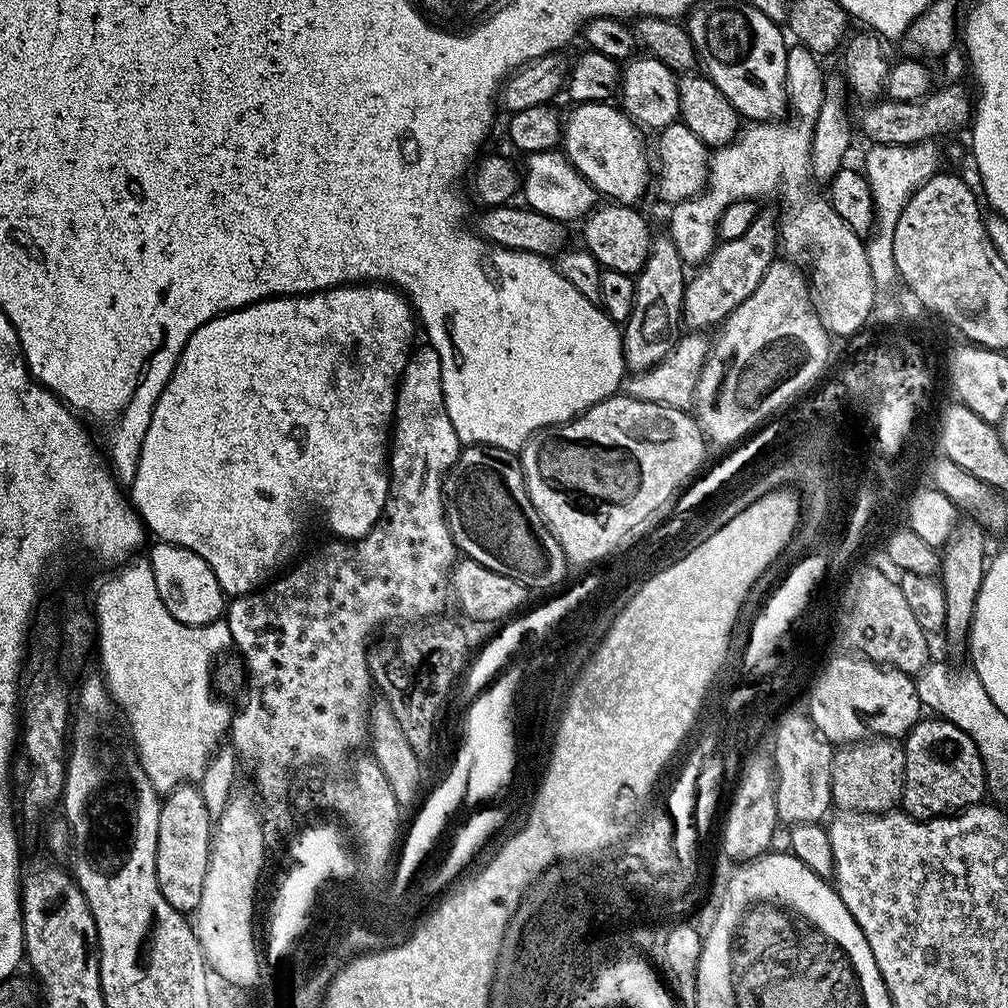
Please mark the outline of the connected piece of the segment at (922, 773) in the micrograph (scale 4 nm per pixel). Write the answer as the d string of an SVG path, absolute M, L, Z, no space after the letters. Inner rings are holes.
M921 718L902 740L906 758L902 808L914 820L934 820L937 816L956 814L985 799L984 762L970 734L946 719L931 719Z

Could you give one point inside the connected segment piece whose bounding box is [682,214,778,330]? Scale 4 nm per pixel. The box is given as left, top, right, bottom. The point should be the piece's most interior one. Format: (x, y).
(735, 268)

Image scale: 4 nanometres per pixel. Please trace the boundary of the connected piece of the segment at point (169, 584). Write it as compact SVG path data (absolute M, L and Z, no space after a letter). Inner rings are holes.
M157 541L153 543L148 557L151 562L158 594L166 608L176 620L192 626L207 625L221 619L226 612L228 600L217 575L209 564L192 550L186 550L174 543Z

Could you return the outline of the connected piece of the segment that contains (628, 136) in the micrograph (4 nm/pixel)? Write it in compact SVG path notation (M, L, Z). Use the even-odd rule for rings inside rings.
M577 103L562 124L562 151L601 197L632 206L650 188L650 156L644 153L644 140L636 121L613 104Z

